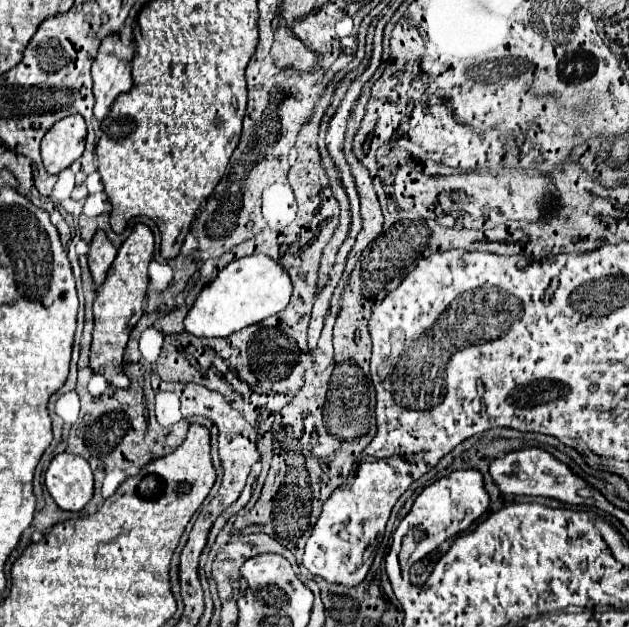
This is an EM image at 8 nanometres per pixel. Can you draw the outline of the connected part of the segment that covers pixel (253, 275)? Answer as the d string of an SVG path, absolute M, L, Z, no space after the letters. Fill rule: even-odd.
M269 255L241 257L229 263L207 287L203 287L185 317L185 329L197 337L229 337L235 331L283 311L289 305L291 293L293 285L281 263L273 261Z

